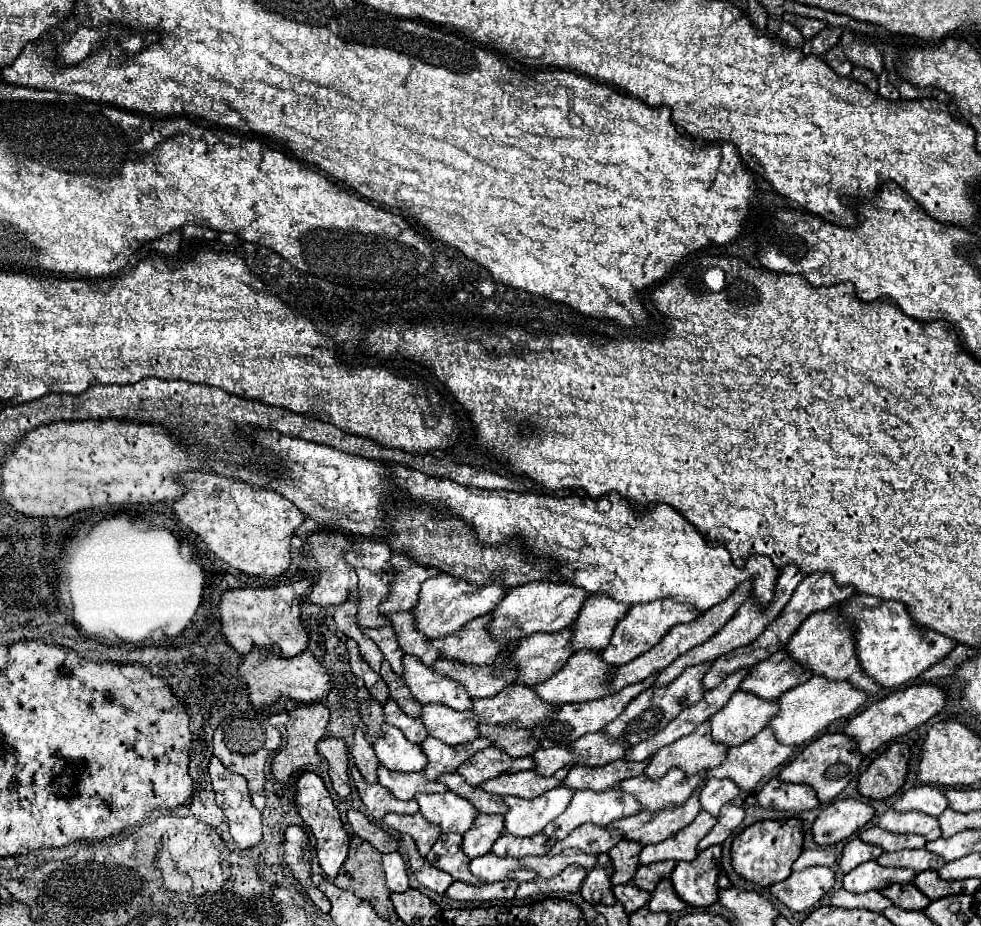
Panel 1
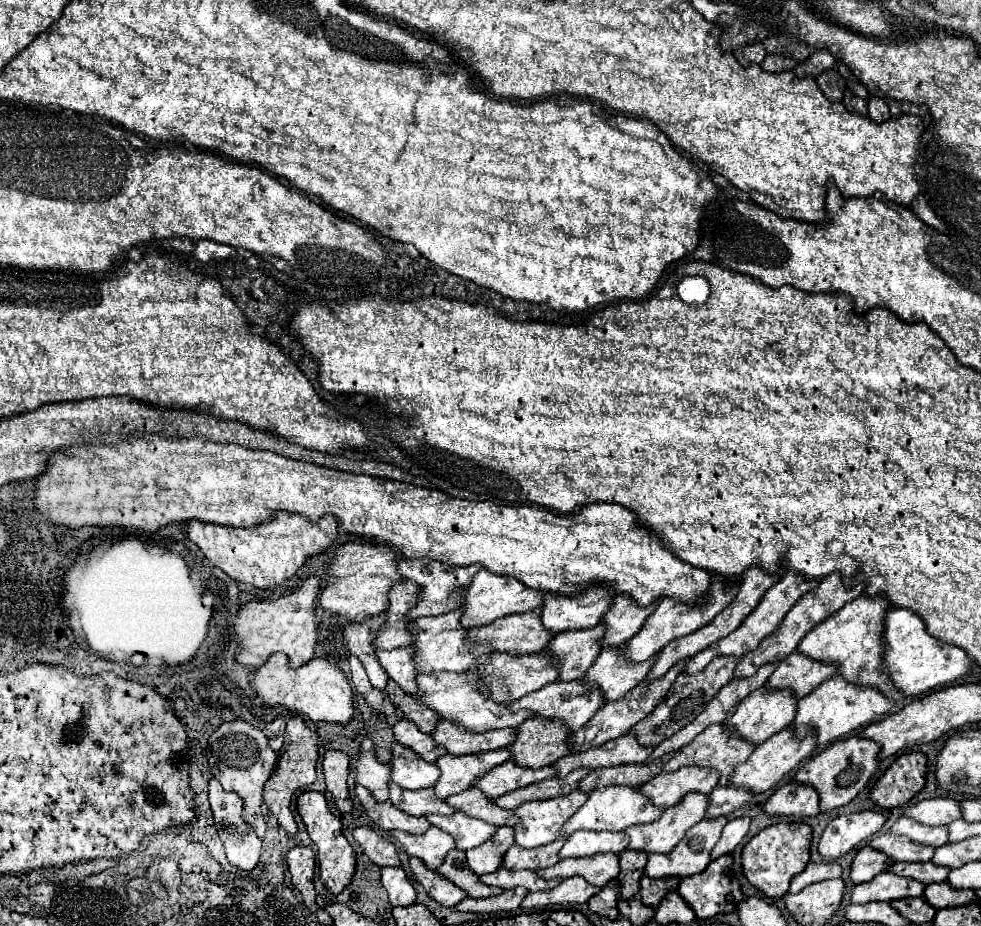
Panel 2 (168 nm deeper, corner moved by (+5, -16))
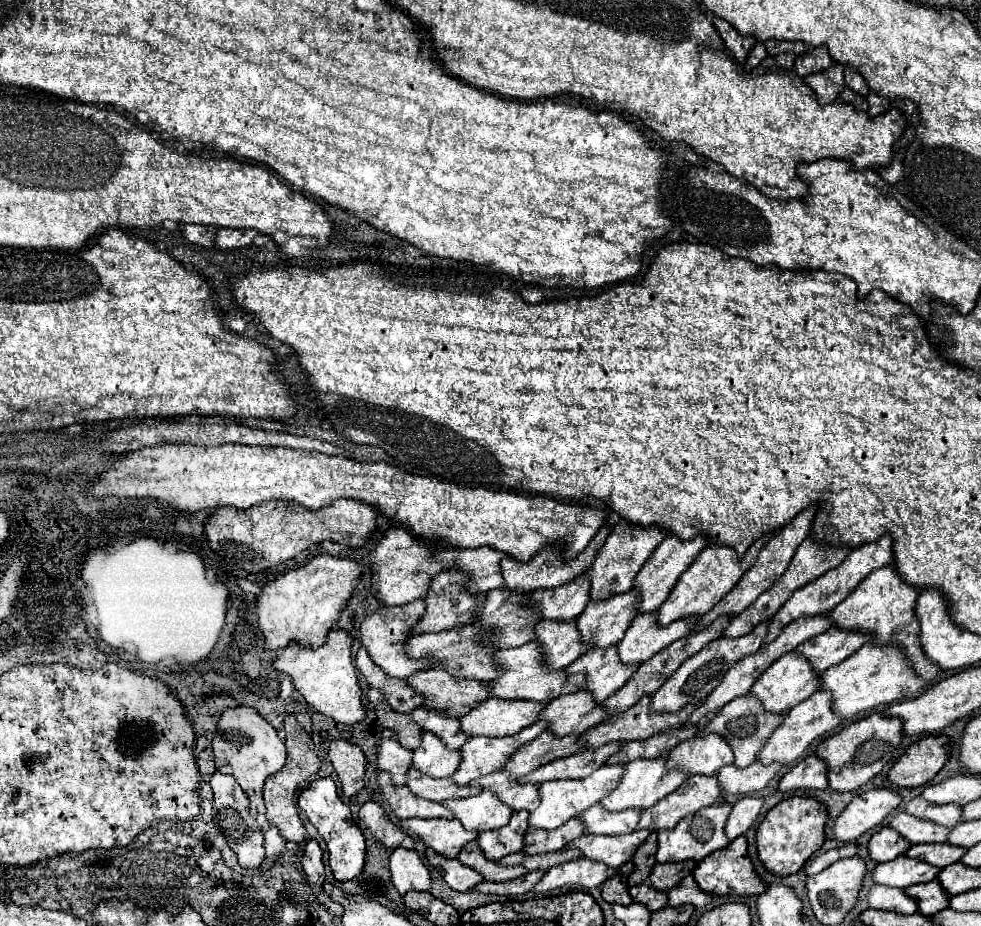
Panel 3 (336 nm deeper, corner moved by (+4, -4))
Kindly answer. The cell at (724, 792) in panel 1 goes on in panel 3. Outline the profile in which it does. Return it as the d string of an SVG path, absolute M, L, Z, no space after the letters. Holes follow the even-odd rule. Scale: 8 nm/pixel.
M753 762L747 768L733 768L725 766L719 770L719 788L723 796L735 796L735 794L749 794L757 792L767 786L767 782L779 772L781 764L771 764L771 768L765 768L759 762Z

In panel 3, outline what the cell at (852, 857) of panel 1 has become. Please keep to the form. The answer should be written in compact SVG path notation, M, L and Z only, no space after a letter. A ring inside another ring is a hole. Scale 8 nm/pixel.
M883 826L883 830L875 832L869 840L869 858L873 862L889 862L901 854L905 854L905 850L909 848L909 844L905 842L905 838L901 838L897 832L891 832L891 828Z

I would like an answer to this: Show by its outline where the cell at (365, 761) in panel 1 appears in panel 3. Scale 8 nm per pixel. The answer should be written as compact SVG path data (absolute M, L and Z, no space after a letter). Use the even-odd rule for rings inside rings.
M381 740L379 748L377 748L377 760L375 760L375 766L377 770L385 770L391 774L391 782L395 786L401 786L405 784L405 776L407 776L407 770L411 766L411 750L403 748L397 740Z

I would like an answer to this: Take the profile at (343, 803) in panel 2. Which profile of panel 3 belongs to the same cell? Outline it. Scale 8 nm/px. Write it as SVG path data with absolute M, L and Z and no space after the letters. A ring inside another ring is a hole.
M333 740L329 744L329 760L339 776L343 794L355 796L363 788L365 776L365 756L361 748L347 740Z

